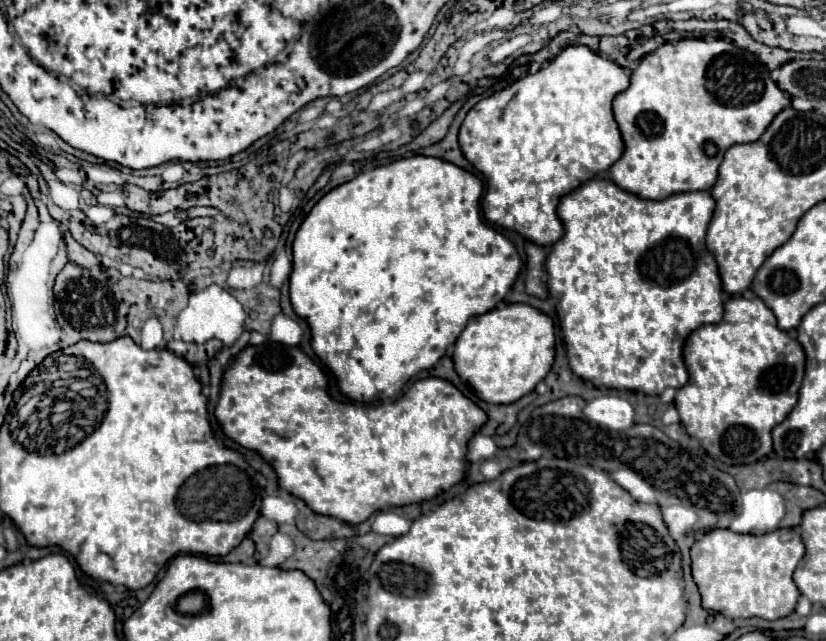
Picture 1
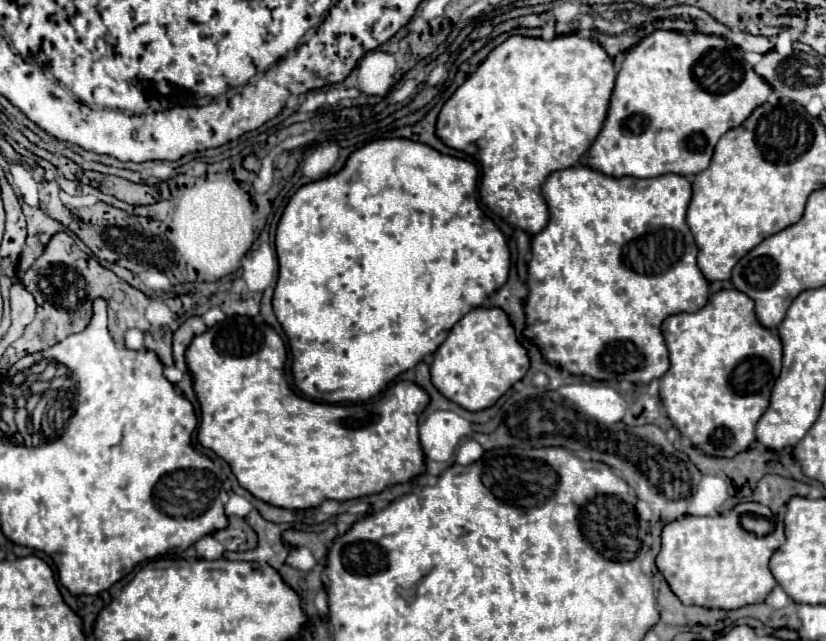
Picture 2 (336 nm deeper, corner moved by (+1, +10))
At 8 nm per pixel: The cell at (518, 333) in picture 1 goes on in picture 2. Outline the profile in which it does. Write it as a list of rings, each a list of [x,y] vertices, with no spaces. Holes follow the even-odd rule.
[[[474,308],[454,324],[446,342],[434,352],[430,378],[438,392],[458,406],[478,412],[490,408],[530,368],[526,350],[520,346],[508,316],[500,308]]]

